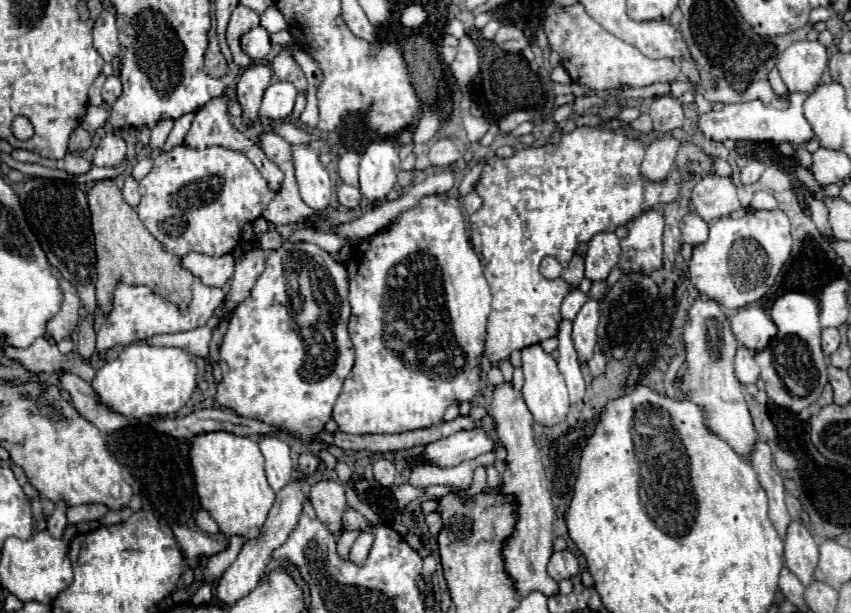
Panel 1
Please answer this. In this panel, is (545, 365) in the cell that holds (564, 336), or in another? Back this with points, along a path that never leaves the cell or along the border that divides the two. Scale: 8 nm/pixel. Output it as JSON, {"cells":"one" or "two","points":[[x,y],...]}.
{"cells":"two","points":[[555,356],[557,366],[568,388],[571,406]]}

